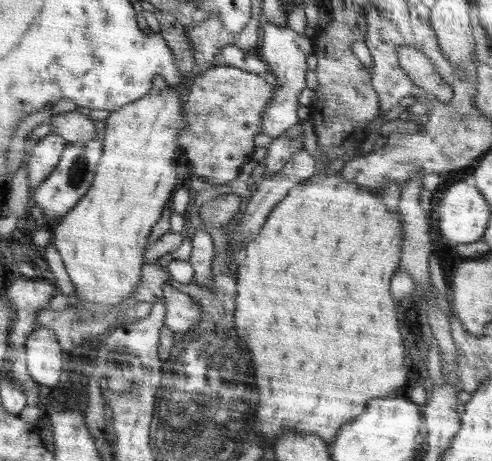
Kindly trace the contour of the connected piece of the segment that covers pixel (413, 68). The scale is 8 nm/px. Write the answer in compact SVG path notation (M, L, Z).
M401 45L396 48L398 52L400 67L407 73L407 77L423 89L423 91L433 95L441 102L449 102L454 95L451 86L435 74L436 70L428 56L418 48Z

